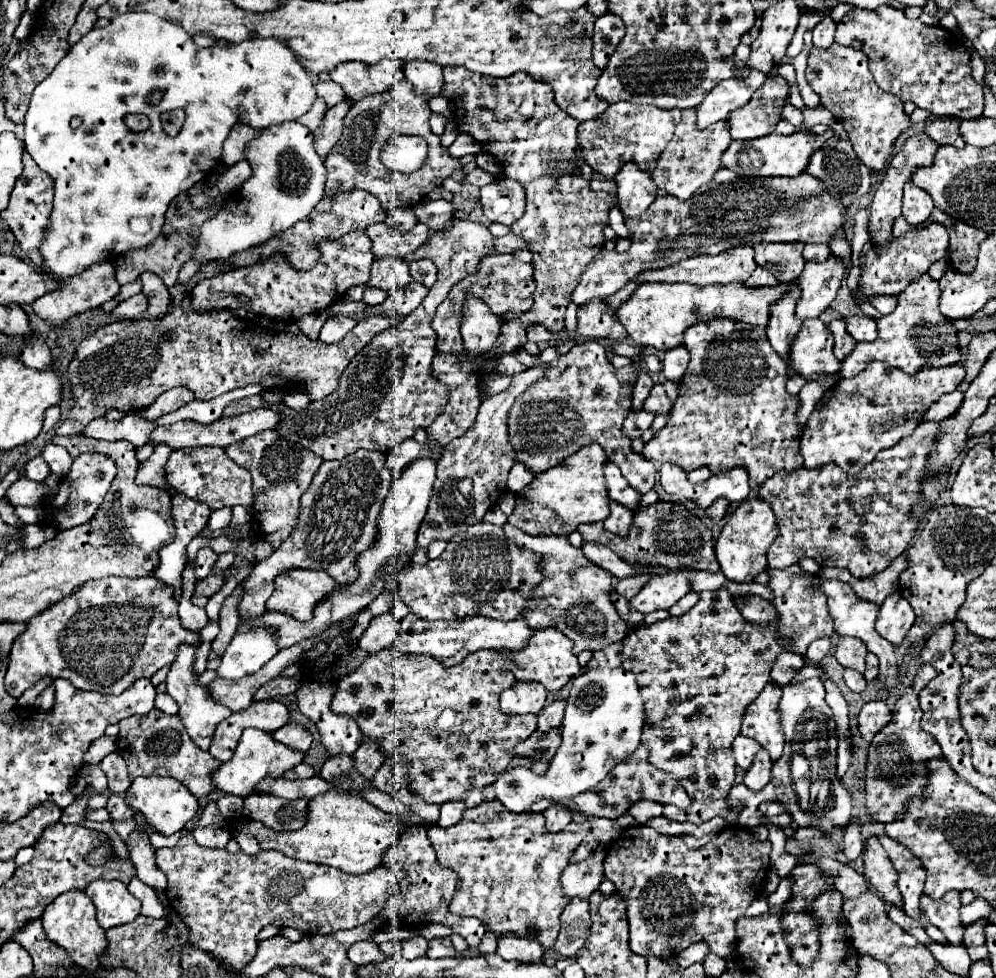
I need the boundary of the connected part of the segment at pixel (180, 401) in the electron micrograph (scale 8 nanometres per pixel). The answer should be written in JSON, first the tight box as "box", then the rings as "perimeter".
{"box":[140,387,194,421],"perimeter":[[[174,387],[174,389],[166,391],[166,393],[162,393],[162,395],[156,399],[154,405],[146,407],[144,411],[140,411],[140,415],[142,415],[144,419],[148,419],[148,421],[154,421],[154,419],[158,419],[158,417],[162,417],[162,415],[166,415],[166,413],[172,413],[172,411],[180,409],[182,405],[190,403],[192,399],[194,399],[194,397],[192,397],[192,391],[188,391],[188,389],[184,389],[184,387]]]}

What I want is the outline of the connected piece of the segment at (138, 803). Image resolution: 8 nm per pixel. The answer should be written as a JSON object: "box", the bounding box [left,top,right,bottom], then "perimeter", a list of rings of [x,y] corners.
{"box":[126,777,198,835],"perimeter":[[[136,777],[130,789],[126,791],[126,801],[134,811],[146,817],[152,831],[162,835],[172,835],[182,831],[186,823],[198,815],[198,799],[182,783],[170,777]]]}

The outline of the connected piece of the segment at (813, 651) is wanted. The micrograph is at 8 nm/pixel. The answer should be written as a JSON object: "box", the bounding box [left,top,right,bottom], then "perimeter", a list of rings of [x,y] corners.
{"box":[806,639,832,663],"perimeter":[[[818,639],[818,641],[810,643],[808,653],[806,653],[806,659],[808,659],[808,661],[812,661],[812,663],[822,661],[822,657],[828,653],[830,645],[832,645],[832,639]]]}

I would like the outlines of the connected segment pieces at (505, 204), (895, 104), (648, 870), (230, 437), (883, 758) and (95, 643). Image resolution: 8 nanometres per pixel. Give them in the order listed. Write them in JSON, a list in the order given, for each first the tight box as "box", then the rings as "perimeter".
[{"box":[480,177,524,225],"perimeter":[[[496,177],[492,183],[480,189],[480,205],[484,215],[502,225],[512,225],[524,215],[524,189],[520,183],[508,177]]]},{"box":[806,43,912,171],"perimeter":[[[836,43],[826,51],[814,49],[808,59],[806,79],[810,87],[820,95],[822,105],[830,109],[834,117],[844,125],[860,161],[872,171],[882,171],[888,165],[896,139],[912,125],[912,121],[904,113],[900,99],[876,87],[868,69],[866,55],[862,51]]]},{"box":[604,825,770,957],"perimeter":[[[728,825],[710,843],[690,849],[680,837],[660,835],[650,827],[640,827],[640,837],[618,839],[608,845],[604,861],[604,875],[616,885],[616,891],[624,897],[630,921],[630,947],[636,955],[674,957],[692,943],[706,941],[710,951],[728,957],[736,943],[736,919],[744,915],[748,905],[762,889],[762,881],[770,867],[770,841],[760,841],[750,829],[740,825]]]},{"box":[148,409,280,449],"perimeter":[[[254,409],[250,413],[242,413],[238,417],[222,417],[210,425],[200,425],[200,423],[194,423],[194,421],[178,421],[174,425],[168,425],[168,427],[156,427],[152,433],[150,433],[150,439],[148,443],[150,445],[156,445],[156,443],[164,443],[168,447],[174,447],[174,449],[182,449],[182,447],[200,447],[200,445],[220,445],[220,447],[228,447],[232,443],[238,443],[250,435],[256,435],[260,431],[266,431],[266,429],[276,429],[280,421],[280,413],[278,411],[272,411],[272,409]]]},{"box":[866,665,942,823],"perimeter":[[[922,665],[914,677],[914,683],[906,689],[906,693],[896,701],[892,713],[894,713],[894,719],[892,723],[888,723],[888,727],[884,727],[870,743],[868,747],[868,767],[866,767],[866,807],[868,807],[868,813],[872,815],[872,819],[880,821],[880,823],[892,823],[894,819],[900,817],[900,813],[904,811],[904,803],[906,799],[910,797],[920,797],[924,795],[924,787],[928,783],[928,767],[926,763],[930,759],[936,759],[936,757],[942,757],[942,751],[940,751],[940,745],[936,743],[936,739],[932,739],[932,735],[928,735],[926,731],[922,731],[920,727],[920,719],[922,719],[922,711],[920,711],[920,705],[918,705],[918,693],[920,689],[924,689],[932,677],[936,677],[936,671],[932,665]]]},{"box":[4,579,202,699],"perimeter":[[[96,579],[84,583],[74,595],[58,601],[44,613],[28,621],[26,631],[14,641],[10,653],[10,665],[4,677],[6,691],[18,699],[26,689],[34,687],[44,675],[52,679],[66,679],[82,691],[96,691],[104,695],[120,695],[136,679],[150,679],[158,669],[170,665],[182,643],[202,643],[200,633],[188,631],[178,619],[178,601],[172,595],[172,587],[160,583],[160,579]]]}]

